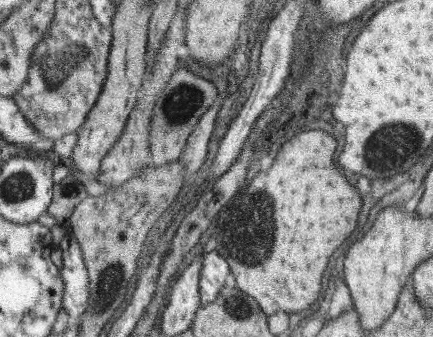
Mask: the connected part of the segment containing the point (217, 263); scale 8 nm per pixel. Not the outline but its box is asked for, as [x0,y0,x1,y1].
[201,250,231,305]

